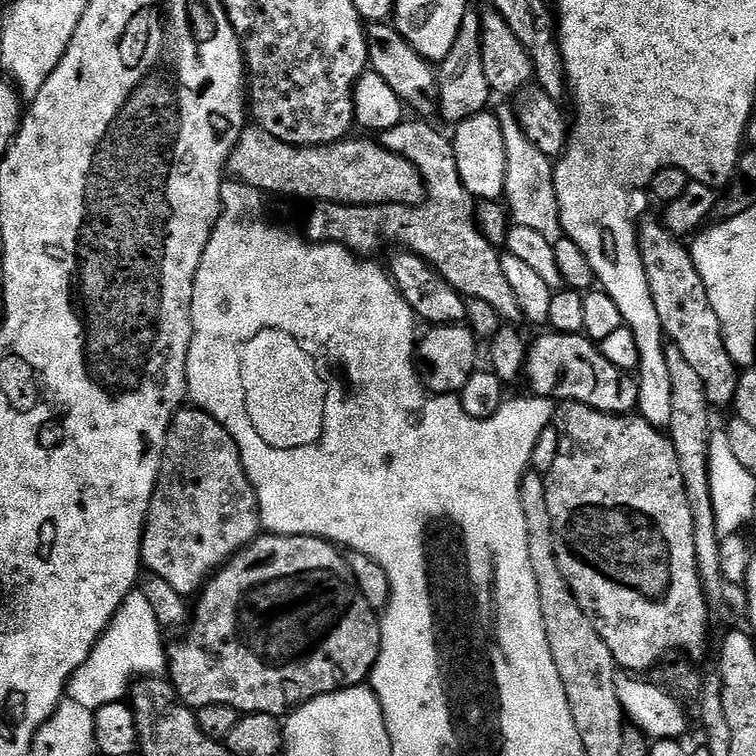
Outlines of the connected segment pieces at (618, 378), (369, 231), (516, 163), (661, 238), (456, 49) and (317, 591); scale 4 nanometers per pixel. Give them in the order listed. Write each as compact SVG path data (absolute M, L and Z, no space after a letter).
M549 331L548 336L540 336L536 341L531 341L526 352L526 381L533 393L538 396L546 396L556 402L571 402L585 404L599 412L605 412L611 416L623 416L637 411L638 384L637 377L631 371L624 371L614 366L603 356L599 347L588 336L581 334L571 336L560 332Z
M405 118L401 120L398 126L394 126L390 130L379 133L378 142L386 150L390 150L394 154L398 154L402 158L406 158L413 164L413 166L422 174L426 185L426 199L422 204L415 204L413 208L410 206L402 206L401 204L381 204L379 208L366 208L363 206L357 206L355 204L321 204L317 203L316 208L308 216L308 233L306 233L307 239L314 244L343 244L345 248L350 252L356 253L357 256L361 258L371 257L373 254L371 252L376 252L379 250L383 244L397 244L395 247L397 249L403 250L405 252L411 252L414 256L420 256L421 259L425 260L428 264L431 264L433 268L436 269L436 273L439 274L443 280L450 285L452 289L459 292L461 296L467 298L468 300L484 300L484 302L490 304L492 308L497 310L497 314L500 318L509 325L516 326L523 321L523 314L521 312L520 306L517 304L517 300L514 296L514 292L510 287L508 280L504 277L504 272L501 266L501 255L497 250L497 247L489 242L484 235L480 232L480 228L476 225L476 218L474 215L474 200L473 197L469 196L466 186L462 182L462 178L458 174L458 158L454 154L454 146L452 145L451 139L446 135L443 136L434 125L428 124L427 119L424 118L412 118L416 120L411 120L411 118Z
M509 103L495 108L494 114L499 118L506 147L504 202L513 223L536 230L551 243L562 240L564 235L560 220L560 208L557 206L556 200L555 167L551 157L542 154L522 134L520 123L516 118L516 111Z
M641 219L638 224L638 239L642 266L649 279L650 291L653 294L655 309L658 310L662 320L665 337L675 348L682 350L686 362L690 362L690 367L698 373L698 378L702 378L709 405L713 409L732 406L742 372L734 362L734 358L726 354L726 344L722 342L722 326L718 322L718 314L714 314L714 306L710 306L706 286L694 266L691 251L686 247L685 241L681 237L670 234L670 230L666 230L659 219L644 221Z
M469 10L458 26L458 38L450 46L450 54L438 68L438 116L449 126L461 124L471 116L487 109L487 102L492 98L492 91L484 75L482 58L482 16L476 10Z
M261 534L252 543L247 544L241 552L237 552L227 564L216 569L208 583L200 589L195 597L196 610L190 616L184 640L177 644L169 643L167 679L176 691L180 701L195 710L206 706L230 706L235 712L247 714L270 714L271 716L287 717L319 696L331 692L340 692L344 688L355 688L363 685L371 677L372 668L378 662L380 653L380 616L370 608L362 596L362 590L356 585L354 574L351 572L347 559L342 555L337 545L324 540L321 536L274 536Z

